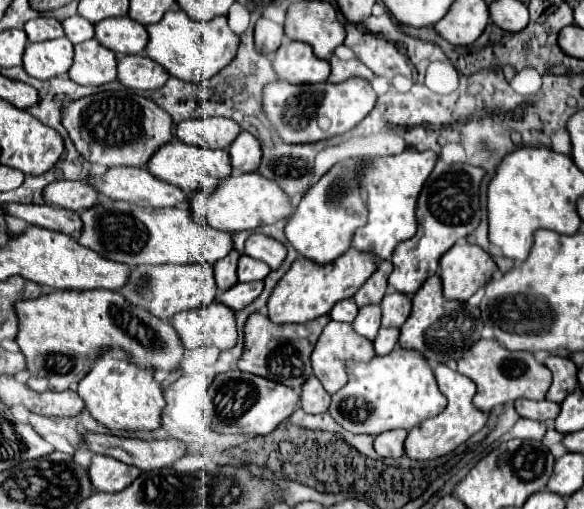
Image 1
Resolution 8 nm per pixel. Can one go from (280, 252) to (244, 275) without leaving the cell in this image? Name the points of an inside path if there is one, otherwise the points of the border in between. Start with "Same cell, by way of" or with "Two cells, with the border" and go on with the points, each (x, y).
Two cells, with the border (245, 254), (249, 255), (249, 257), (253, 257), (253, 259), (259, 259), (259, 261), (267, 263), (267, 265), (269, 265), (269, 267), (272, 270)

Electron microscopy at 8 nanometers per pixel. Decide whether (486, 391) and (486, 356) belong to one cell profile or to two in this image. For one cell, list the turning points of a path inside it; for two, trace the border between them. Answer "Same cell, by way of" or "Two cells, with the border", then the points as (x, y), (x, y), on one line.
Same cell, by way of (486, 374)

